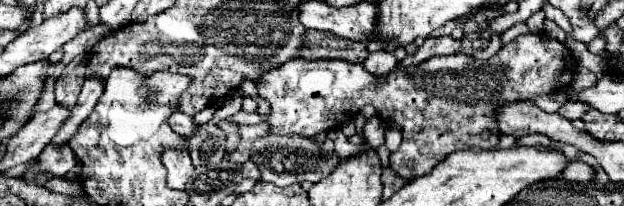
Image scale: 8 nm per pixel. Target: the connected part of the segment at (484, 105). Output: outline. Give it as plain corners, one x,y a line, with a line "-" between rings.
540,32
540,34
518,36
510,44
502,46
488,60
474,60
472,56
452,54
452,56
434,56
422,62
420,66
410,66
406,70
396,68
386,80
382,80
382,84
374,84
374,76
368,74
360,64
350,64
344,60
306,62
294,58
262,74
262,78
258,78
256,82
256,88
258,88
258,96
270,104
270,116
266,122
270,126
270,132
274,134
316,136
318,132
326,132
330,128
342,126
344,122
348,122
348,118
356,116
364,104
372,104
382,120
394,122
404,134
400,148
390,154
392,170
406,180
414,180
418,176
432,172
432,168
452,152
466,150
466,148
492,150
498,144
498,136
500,136
494,120
494,112
498,106
514,100
532,100
534,96
542,96
566,88
570,86
574,74
576,74
576,58
572,56
572,52
562,42

